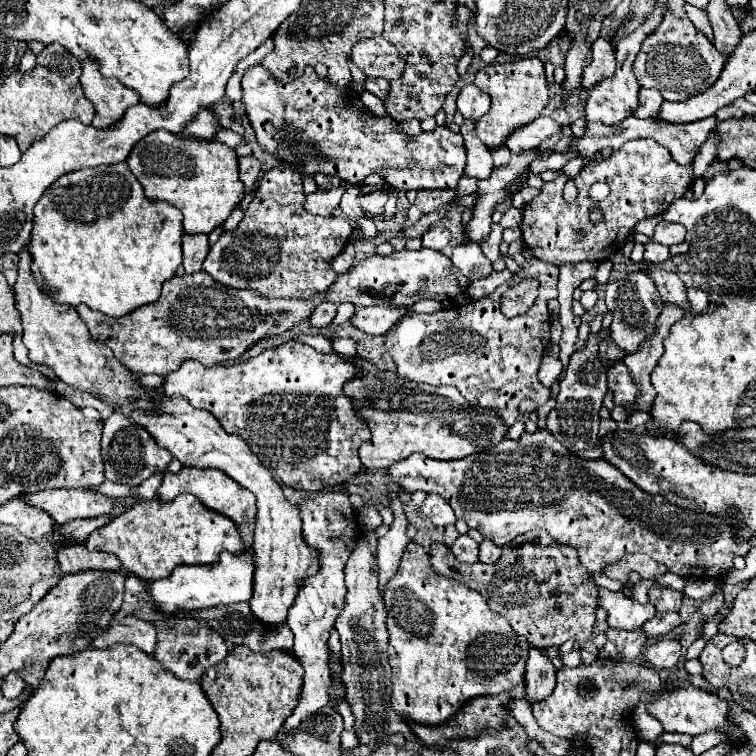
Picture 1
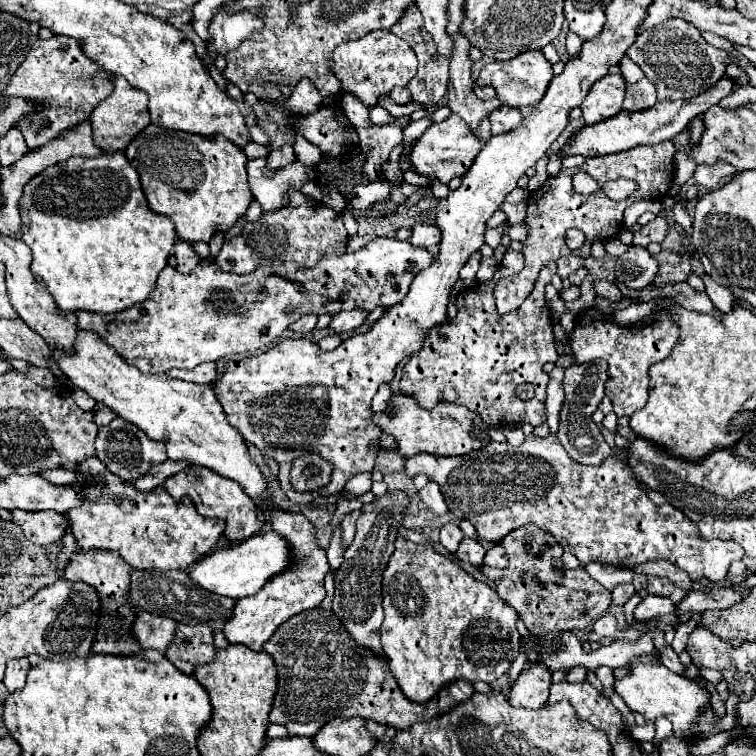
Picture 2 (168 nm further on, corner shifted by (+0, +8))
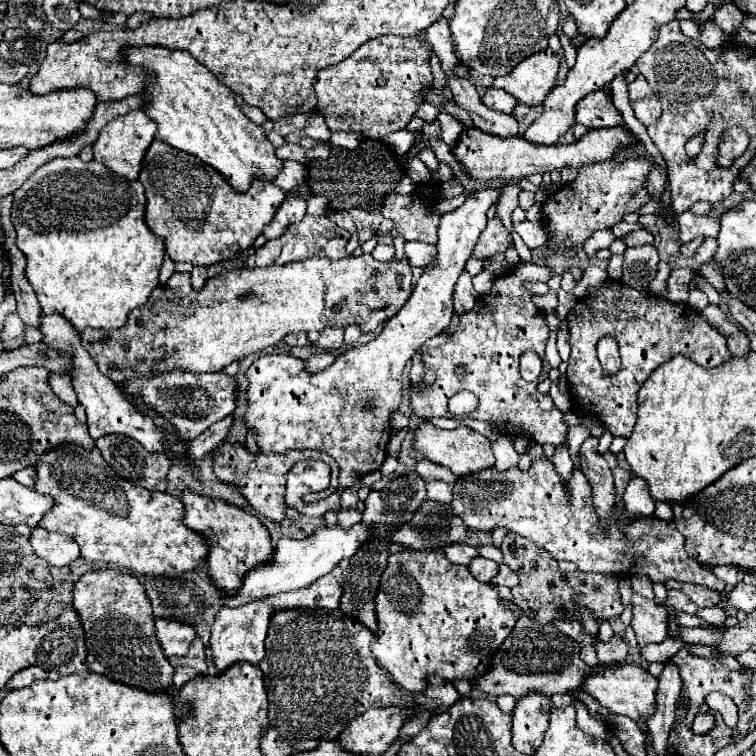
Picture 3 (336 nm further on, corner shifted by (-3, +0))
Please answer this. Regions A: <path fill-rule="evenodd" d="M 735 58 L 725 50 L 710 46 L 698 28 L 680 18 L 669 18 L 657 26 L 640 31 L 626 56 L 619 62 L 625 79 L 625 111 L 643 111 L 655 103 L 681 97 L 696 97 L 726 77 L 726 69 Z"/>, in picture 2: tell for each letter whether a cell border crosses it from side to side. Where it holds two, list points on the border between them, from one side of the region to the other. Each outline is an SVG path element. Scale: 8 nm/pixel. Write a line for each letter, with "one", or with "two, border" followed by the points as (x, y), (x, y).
A: two, border (626, 56), (652, 83), (657, 101)

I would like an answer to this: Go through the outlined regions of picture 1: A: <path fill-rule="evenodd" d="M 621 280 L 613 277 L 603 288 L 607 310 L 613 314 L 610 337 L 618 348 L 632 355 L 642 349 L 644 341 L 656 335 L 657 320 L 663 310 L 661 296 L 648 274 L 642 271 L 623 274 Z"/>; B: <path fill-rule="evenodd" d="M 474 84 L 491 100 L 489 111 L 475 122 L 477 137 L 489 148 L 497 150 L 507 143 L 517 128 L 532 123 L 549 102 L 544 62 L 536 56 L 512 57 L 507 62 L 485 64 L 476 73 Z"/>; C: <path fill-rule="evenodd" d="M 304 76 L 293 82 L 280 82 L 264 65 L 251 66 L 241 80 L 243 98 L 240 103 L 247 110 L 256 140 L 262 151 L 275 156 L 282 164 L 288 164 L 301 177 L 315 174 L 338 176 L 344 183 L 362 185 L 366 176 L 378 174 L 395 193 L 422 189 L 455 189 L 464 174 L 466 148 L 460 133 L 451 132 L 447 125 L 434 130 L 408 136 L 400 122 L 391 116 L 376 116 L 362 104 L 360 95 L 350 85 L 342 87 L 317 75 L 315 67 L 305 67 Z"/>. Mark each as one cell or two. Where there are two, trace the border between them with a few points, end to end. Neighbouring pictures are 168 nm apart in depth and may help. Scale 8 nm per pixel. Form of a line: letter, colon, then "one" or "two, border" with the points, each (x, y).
A: one
B: one
C: one

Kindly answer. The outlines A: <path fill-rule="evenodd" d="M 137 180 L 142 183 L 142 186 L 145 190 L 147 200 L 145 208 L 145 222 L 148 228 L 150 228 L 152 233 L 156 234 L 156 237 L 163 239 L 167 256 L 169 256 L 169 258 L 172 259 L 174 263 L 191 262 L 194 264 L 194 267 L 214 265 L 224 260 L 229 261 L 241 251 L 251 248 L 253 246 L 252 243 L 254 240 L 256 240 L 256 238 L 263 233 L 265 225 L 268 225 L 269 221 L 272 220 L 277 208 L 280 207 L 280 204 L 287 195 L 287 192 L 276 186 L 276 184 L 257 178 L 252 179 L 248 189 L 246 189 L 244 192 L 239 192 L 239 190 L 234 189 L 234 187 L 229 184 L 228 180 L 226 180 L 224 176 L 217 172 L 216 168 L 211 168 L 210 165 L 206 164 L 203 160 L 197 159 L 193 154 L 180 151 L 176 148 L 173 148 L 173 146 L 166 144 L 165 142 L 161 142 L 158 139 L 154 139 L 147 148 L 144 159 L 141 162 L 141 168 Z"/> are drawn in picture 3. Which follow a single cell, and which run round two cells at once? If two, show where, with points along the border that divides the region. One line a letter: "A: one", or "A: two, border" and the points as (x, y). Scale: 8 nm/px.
A: one

